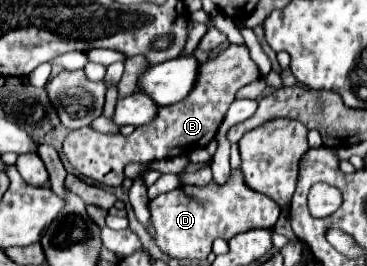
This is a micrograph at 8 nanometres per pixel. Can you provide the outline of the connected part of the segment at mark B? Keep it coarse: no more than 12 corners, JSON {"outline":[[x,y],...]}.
{"outline":[[247,46],[199,62],[191,92],[127,138],[71,130],[63,154],[105,186],[129,162],[205,148],[259,78]]}

